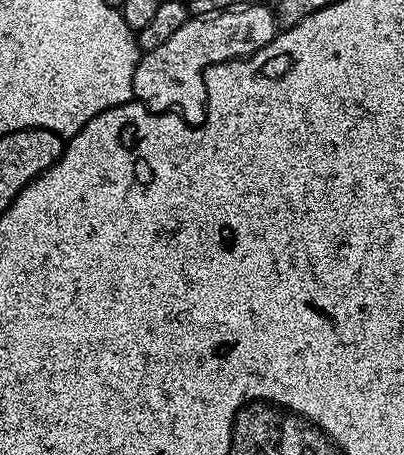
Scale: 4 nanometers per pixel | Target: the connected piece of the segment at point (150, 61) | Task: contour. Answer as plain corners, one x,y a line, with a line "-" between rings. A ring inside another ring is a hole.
190,17
164,45
145,52
139,58
134,74
134,99
155,113
177,113
186,125
206,120
206,82
203,73
213,63
224,63
232,51
214,28
210,17

